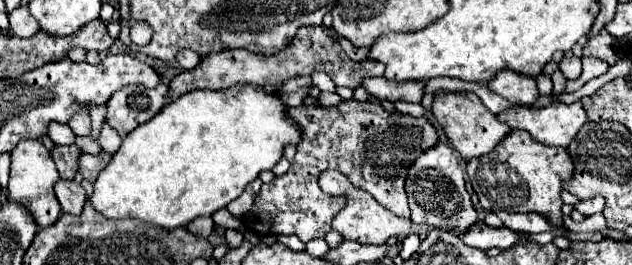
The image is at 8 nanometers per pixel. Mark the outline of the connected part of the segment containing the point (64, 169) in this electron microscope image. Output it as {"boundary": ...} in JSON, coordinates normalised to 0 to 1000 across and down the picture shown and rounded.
{"boundary":[[[120,543],[104,551],[89,547],[79,577],[82,596],[85,596],[89,634],[92,634],[92,657],[101,679],[114,679],[123,657],[123,596],[127,596],[130,570]]]}

